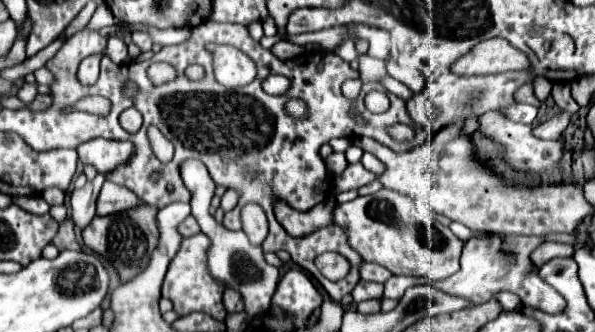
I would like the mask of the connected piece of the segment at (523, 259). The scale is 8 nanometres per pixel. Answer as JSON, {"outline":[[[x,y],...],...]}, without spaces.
{"outline":[[[476,234],[464,242],[462,258],[460,258],[460,266],[462,266],[460,272],[440,282],[430,282],[426,278],[414,278],[414,276],[390,276],[384,282],[384,298],[400,300],[404,292],[412,286],[434,284],[438,290],[450,296],[460,296],[468,300],[470,304],[484,304],[486,300],[494,298],[498,292],[508,290],[508,292],[518,294],[524,306],[538,308],[548,314],[558,314],[566,308],[566,300],[550,284],[542,282],[538,274],[538,266],[534,266],[534,262],[530,260],[530,254],[544,242],[562,242],[562,244],[574,246],[578,238],[574,234],[546,234],[546,236],[504,236],[502,240],[498,234]]]}

